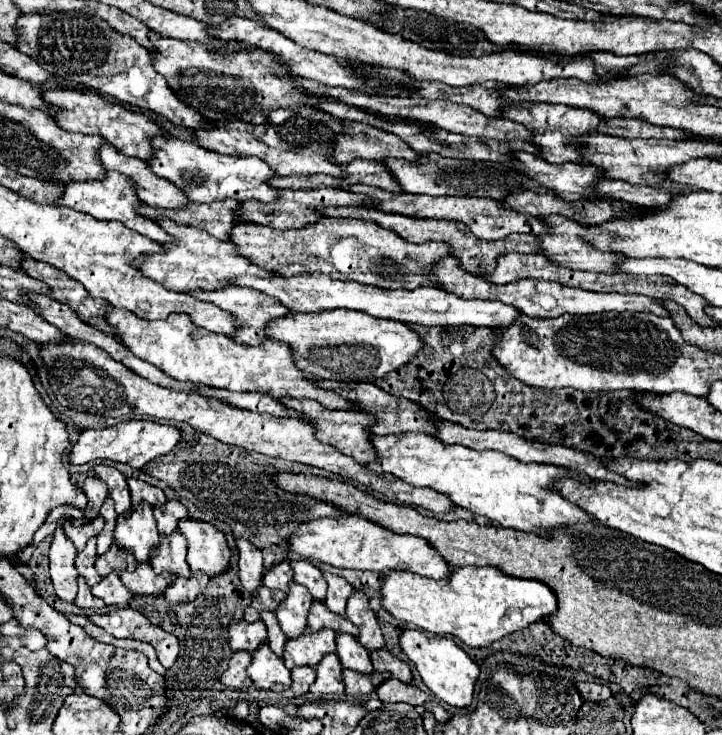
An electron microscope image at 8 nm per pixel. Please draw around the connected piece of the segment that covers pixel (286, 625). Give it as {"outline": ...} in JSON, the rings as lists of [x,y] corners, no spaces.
{"outline":[[[290,583],[290,593],[280,603],[276,617],[280,621],[280,627],[288,639],[296,639],[304,635],[308,629],[308,607],[312,605],[312,595],[306,587],[300,587],[298,583]]]}

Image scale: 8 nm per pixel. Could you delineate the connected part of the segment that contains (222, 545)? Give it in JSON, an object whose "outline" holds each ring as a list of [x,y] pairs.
{"outline":[[[186,519],[178,523],[178,531],[188,541],[186,561],[192,573],[204,573],[216,577],[222,571],[230,569],[230,549],[224,535],[210,523]]]}

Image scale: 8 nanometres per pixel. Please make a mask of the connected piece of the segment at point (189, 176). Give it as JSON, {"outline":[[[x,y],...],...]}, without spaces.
{"outline":[[[156,135],[156,139],[152,139],[152,151],[154,151],[152,159],[148,159],[148,165],[152,167],[152,171],[158,177],[168,179],[172,185],[180,187],[184,193],[188,193],[190,201],[194,203],[212,203],[212,201],[222,201],[226,197],[232,197],[238,201],[258,199],[258,201],[270,203],[278,197],[278,191],[268,185],[268,179],[272,179],[274,171],[256,157],[220,155],[198,147],[196,143],[182,141],[170,135],[168,137]]]}

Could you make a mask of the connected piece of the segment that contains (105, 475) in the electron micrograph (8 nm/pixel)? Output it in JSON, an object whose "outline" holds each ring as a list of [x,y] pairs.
{"outline":[[[96,465],[94,475],[108,485],[108,493],[110,493],[110,499],[114,501],[114,505],[116,505],[116,513],[128,515],[130,509],[132,509],[132,503],[130,503],[130,489],[128,489],[126,477],[120,471],[116,471],[114,467],[108,467],[108,465]]]}

